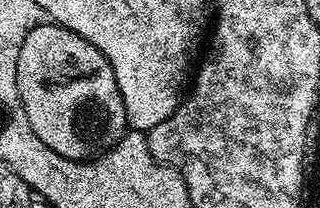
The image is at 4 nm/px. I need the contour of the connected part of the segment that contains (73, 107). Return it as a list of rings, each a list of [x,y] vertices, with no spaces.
[[[54,21],[40,22],[24,38],[23,52],[18,57],[17,75],[21,80],[17,87],[19,101],[23,104],[29,125],[33,133],[37,133],[37,137],[41,137],[41,141],[53,149],[53,153],[61,153],[61,157],[66,159],[87,161],[103,154],[108,147],[115,146],[127,134],[127,114],[115,84],[113,69],[106,57],[77,33],[60,27]]]

